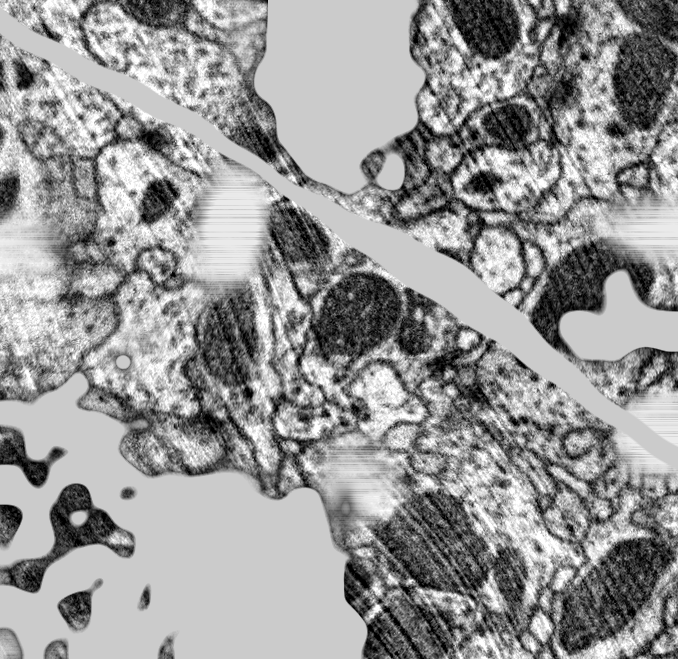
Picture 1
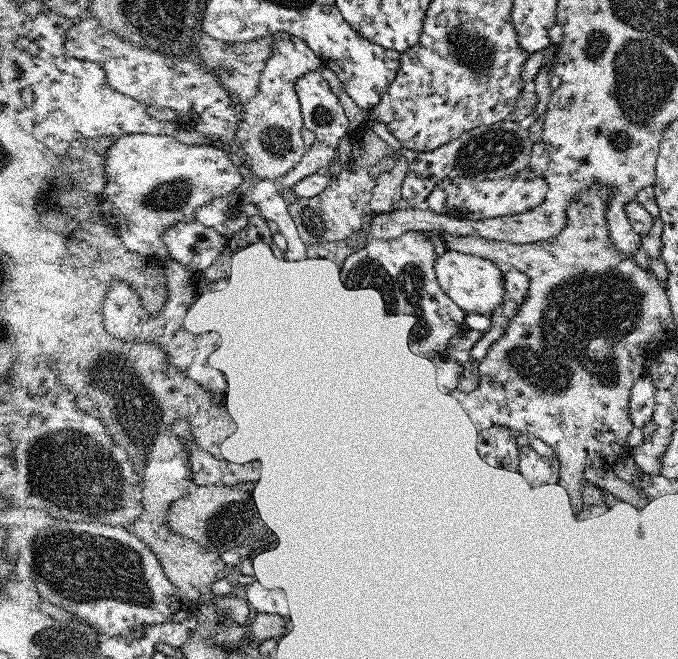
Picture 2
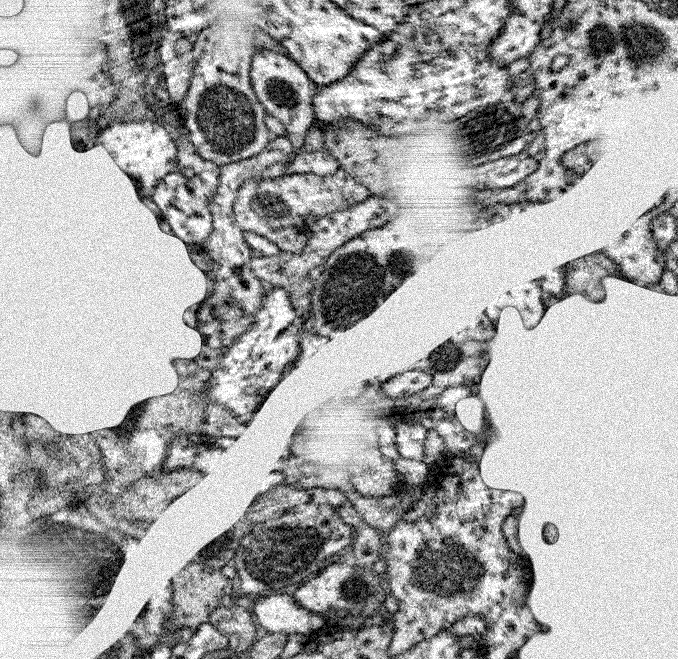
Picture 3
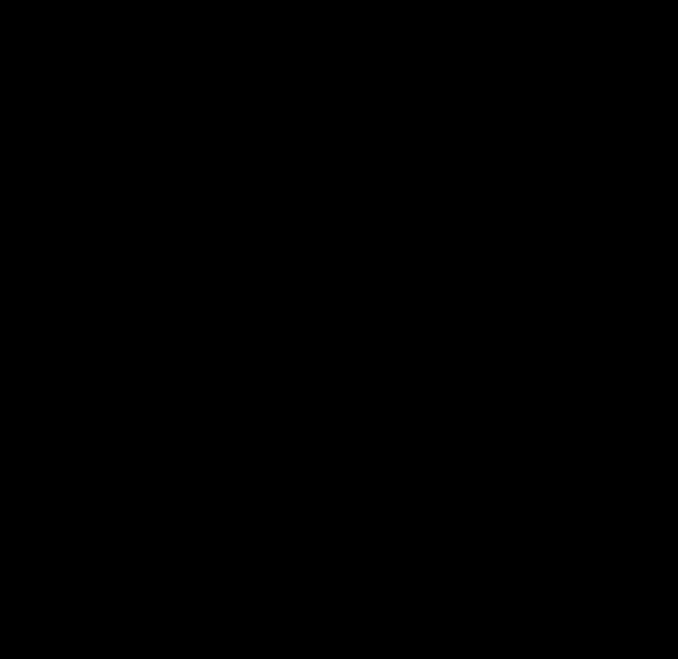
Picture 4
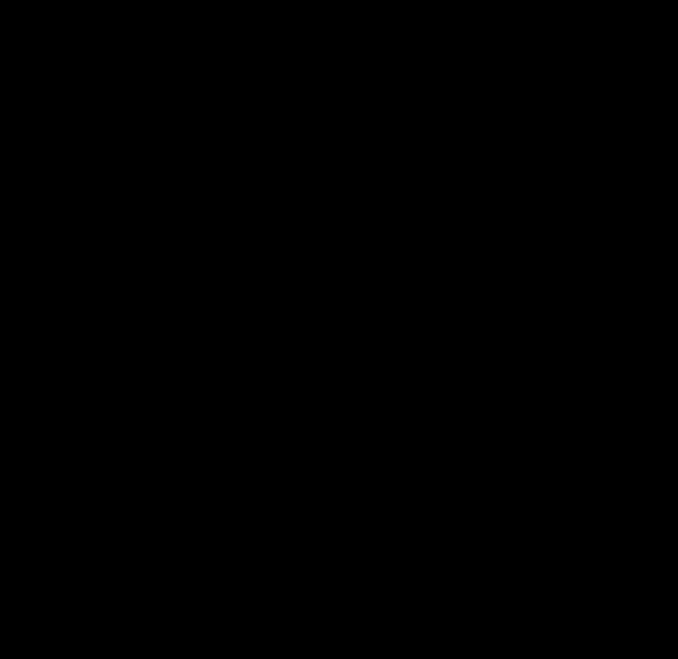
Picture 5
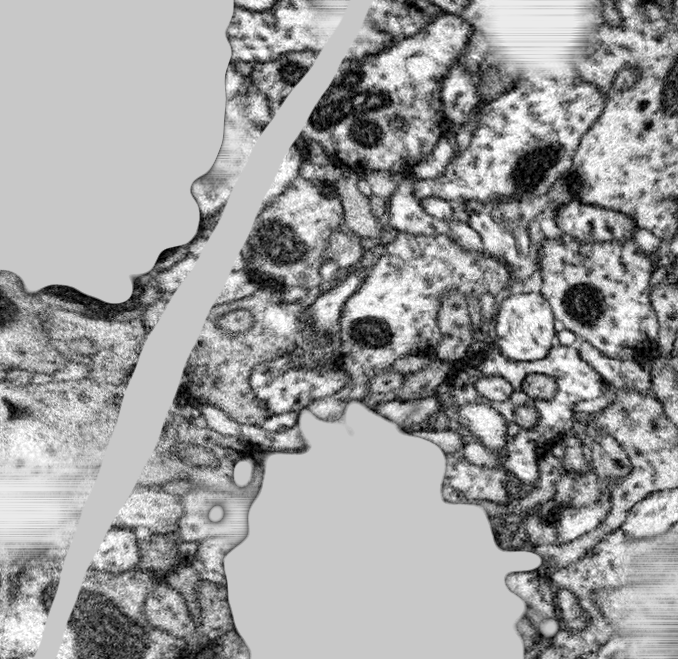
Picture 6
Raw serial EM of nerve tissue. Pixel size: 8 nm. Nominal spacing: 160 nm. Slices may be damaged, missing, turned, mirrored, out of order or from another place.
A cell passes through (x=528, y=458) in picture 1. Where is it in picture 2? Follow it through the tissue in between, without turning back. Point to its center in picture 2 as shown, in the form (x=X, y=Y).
(x=539, y=476)

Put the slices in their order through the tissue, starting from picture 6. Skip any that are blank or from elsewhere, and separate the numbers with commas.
6, 3, 2, 1

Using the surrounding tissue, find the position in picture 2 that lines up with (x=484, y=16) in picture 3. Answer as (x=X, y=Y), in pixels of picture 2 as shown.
(x=482, y=39)

